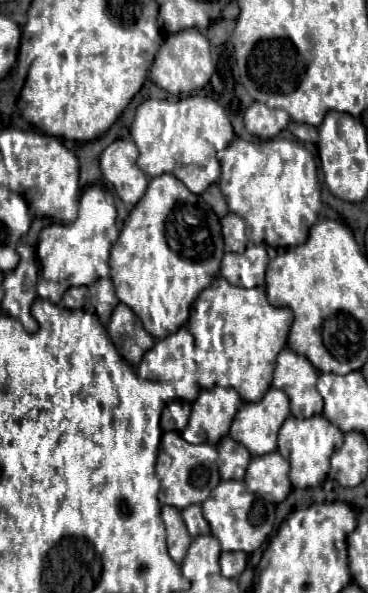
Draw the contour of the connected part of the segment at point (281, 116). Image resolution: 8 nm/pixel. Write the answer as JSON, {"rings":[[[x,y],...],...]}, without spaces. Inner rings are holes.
{"rings":[[[253,102],[245,112],[245,128],[257,138],[273,138],[287,126],[287,112],[271,110],[263,102]]]}

